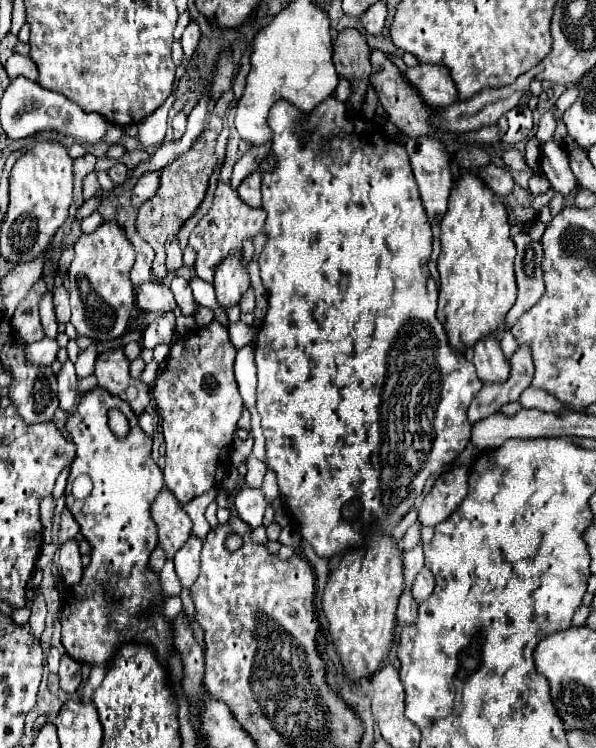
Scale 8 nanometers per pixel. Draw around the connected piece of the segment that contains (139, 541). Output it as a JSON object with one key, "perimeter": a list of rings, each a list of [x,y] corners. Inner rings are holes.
{"perimeter":[[[95,387],[93,391],[83,395],[79,407],[67,419],[67,429],[77,447],[77,455],[71,463],[71,473],[69,473],[67,491],[65,491],[67,509],[73,513],[75,521],[81,525],[81,533],[89,541],[93,551],[91,551],[91,563],[83,571],[81,583],[71,589],[71,595],[61,609],[61,625],[63,625],[61,643],[67,655],[73,657],[75,661],[85,661],[89,665],[103,665],[113,659],[113,655],[123,643],[141,641],[141,643],[151,645],[157,651],[157,657],[161,659],[161,663],[165,663],[167,651],[173,645],[173,639],[171,639],[173,635],[171,635],[167,619],[159,615],[153,615],[151,619],[141,619],[141,611],[149,609],[151,605],[161,605],[159,575],[147,569],[149,555],[157,547],[157,525],[153,523],[153,517],[151,517],[151,505],[165,487],[163,473],[151,459],[151,439],[141,431],[133,409],[123,399],[109,395],[101,387]],[[113,407],[119,409],[129,419],[131,431],[125,439],[117,439],[107,425],[107,411]],[[83,473],[91,477],[93,489],[85,499],[77,499],[71,487],[73,487],[73,481]]]}

